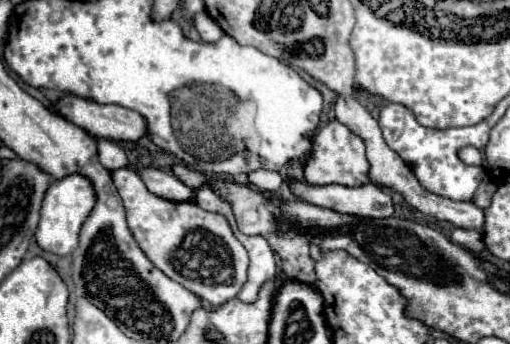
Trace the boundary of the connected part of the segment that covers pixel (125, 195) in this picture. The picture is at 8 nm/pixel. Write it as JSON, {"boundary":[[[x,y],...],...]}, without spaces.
{"boundary":[[[120,167],[112,177],[124,201],[126,221],[138,247],[166,277],[214,307],[240,293],[246,279],[248,253],[234,237],[224,215],[204,211],[194,201],[166,201],[150,193],[132,167]]]}

